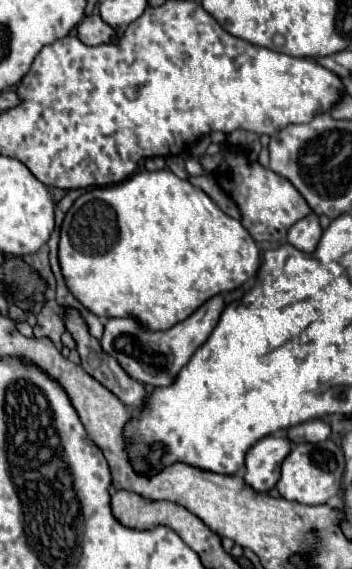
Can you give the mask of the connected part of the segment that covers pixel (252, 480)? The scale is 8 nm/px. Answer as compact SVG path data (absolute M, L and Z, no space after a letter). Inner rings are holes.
M265 436L245 456L243 480L259 494L267 494L281 478L281 462L291 452L291 442L283 436Z

